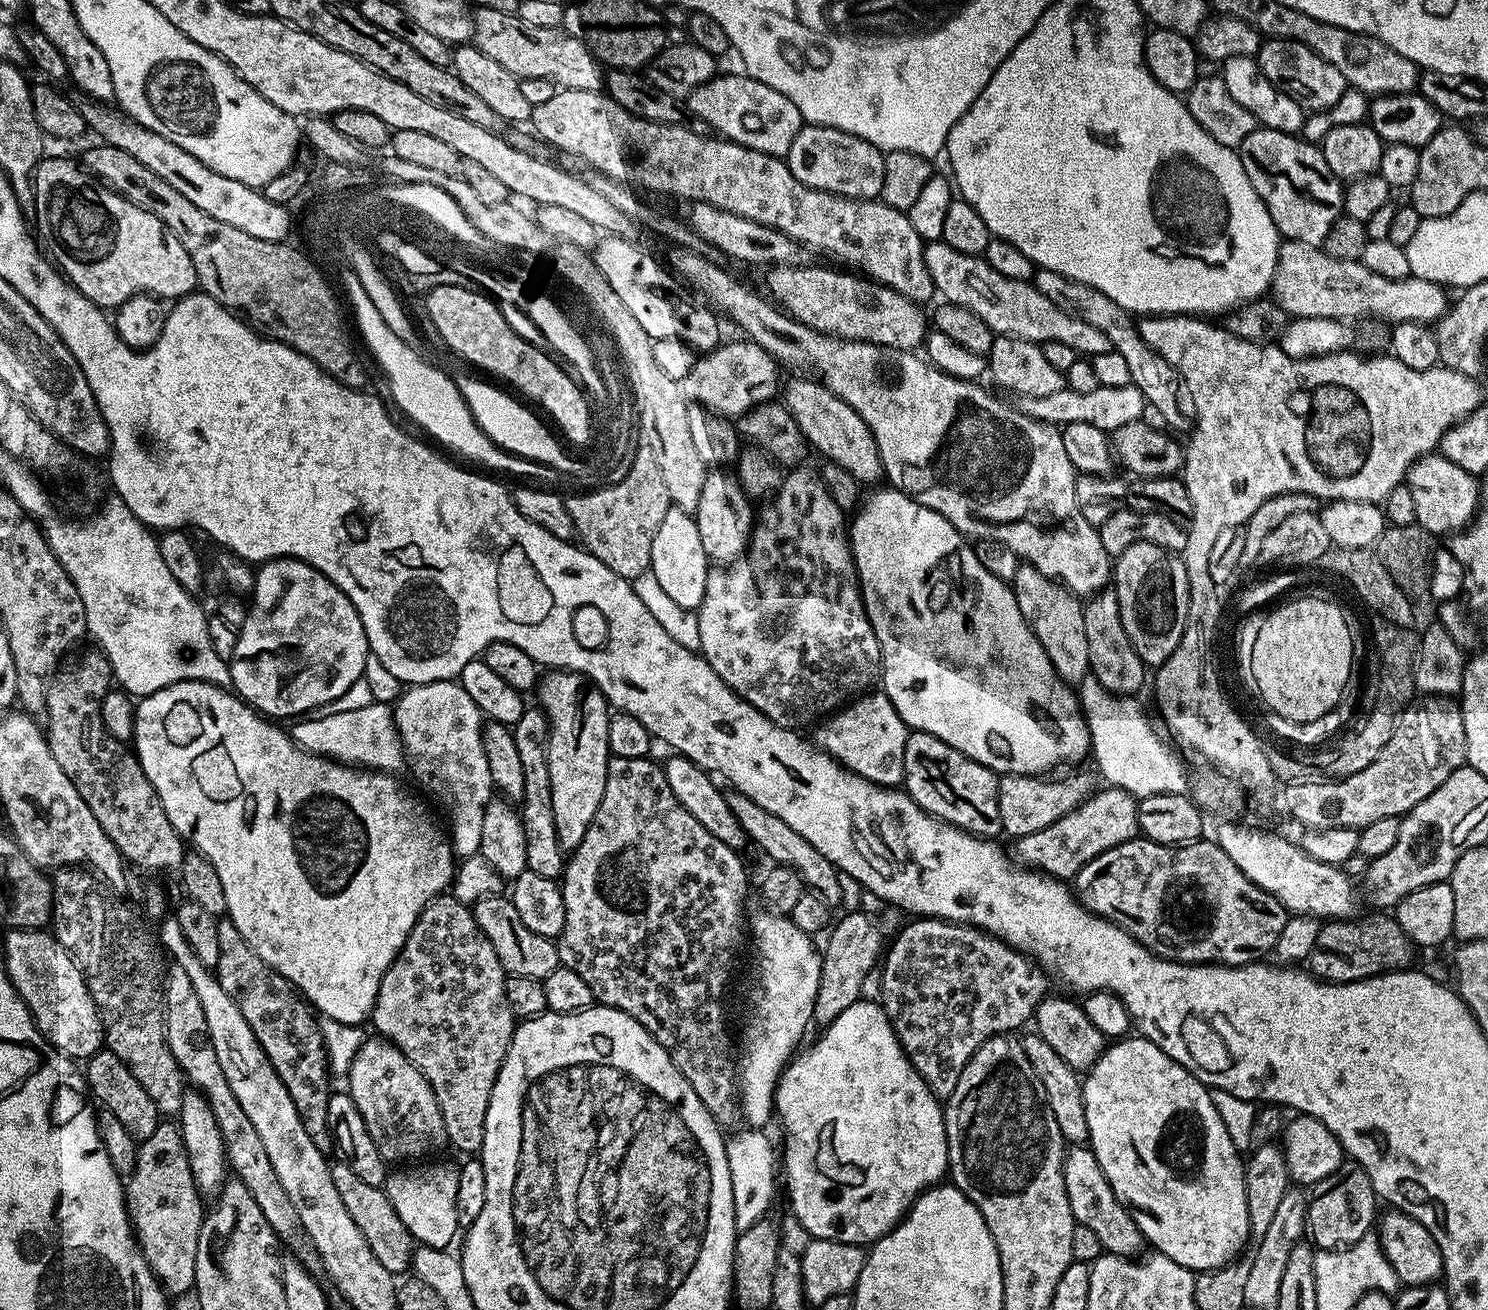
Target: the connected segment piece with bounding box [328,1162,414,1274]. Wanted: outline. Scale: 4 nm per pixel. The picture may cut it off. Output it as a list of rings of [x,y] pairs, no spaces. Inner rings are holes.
[[[347,1162],[333,1163],[328,1169],[328,1177],[334,1184],[334,1190],[338,1190],[338,1198],[342,1198],[342,1206],[346,1206],[346,1214],[354,1220],[358,1230],[364,1236],[378,1262],[387,1272],[399,1274],[403,1268],[407,1269],[410,1264],[410,1255],[414,1250],[412,1236],[402,1226],[402,1222],[396,1217],[396,1212],[392,1209],[392,1203],[384,1195],[380,1188],[370,1186],[358,1178],[358,1174],[352,1172],[352,1168]]]

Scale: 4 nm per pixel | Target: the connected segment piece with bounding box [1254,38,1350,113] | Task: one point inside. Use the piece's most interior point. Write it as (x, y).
(1295, 69)

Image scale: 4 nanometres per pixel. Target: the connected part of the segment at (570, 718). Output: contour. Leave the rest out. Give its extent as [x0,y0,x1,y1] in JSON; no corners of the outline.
[538,670,610,854]

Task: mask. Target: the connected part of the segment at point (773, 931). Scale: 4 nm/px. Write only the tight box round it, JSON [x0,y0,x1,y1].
[735,910,822,1130]

